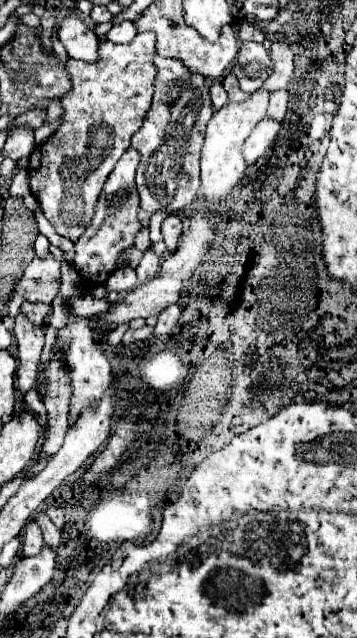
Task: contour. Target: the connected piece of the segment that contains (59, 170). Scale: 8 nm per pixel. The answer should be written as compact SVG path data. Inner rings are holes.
M138 33L126 45L102 41L98 63L90 65L76 59L68 59L66 63L74 87L62 99L62 123L46 143L34 147L30 153L28 175L30 191L38 199L44 217L58 235L70 241L78 241L88 221L92 221L106 177L130 147L132 135L142 127L144 113L154 95L154 45L154 33Z

